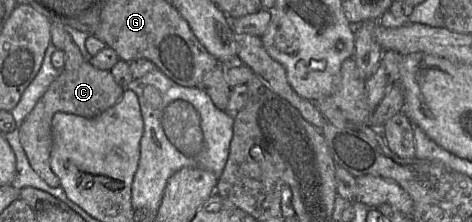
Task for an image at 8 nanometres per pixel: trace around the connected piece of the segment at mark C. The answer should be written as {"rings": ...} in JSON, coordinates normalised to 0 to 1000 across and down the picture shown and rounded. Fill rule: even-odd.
{"rings":[[[180,275],[165,311],[129,320],[106,374],[102,401],[81,450],[70,495],[40,572],[44,649],[72,770],[108,842],[127,842],[127,806],[106,752],[106,698],[112,653],[110,532],[121,505],[148,509],[180,532],[199,532],[248,468],[263,419],[233,320],[214,315]]]}

